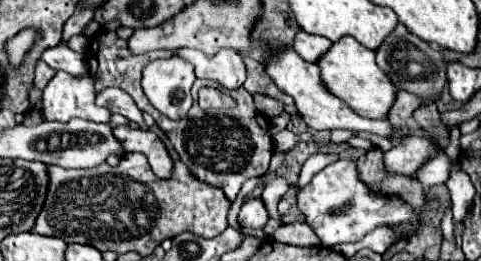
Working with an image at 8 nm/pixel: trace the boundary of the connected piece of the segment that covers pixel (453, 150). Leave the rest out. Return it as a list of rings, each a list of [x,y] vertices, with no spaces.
[[[453,127],[451,129],[450,143],[445,148],[445,154],[449,159],[458,159],[461,155],[459,138],[461,136],[460,129],[458,127]]]

